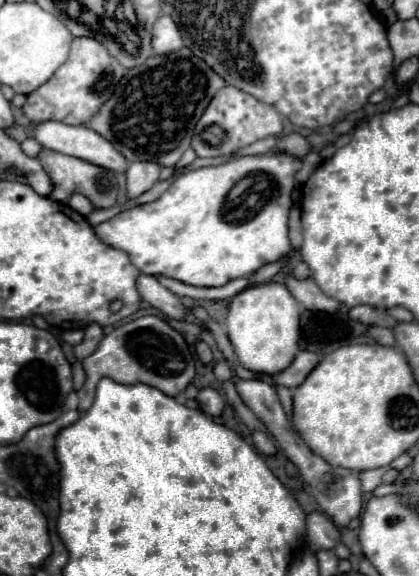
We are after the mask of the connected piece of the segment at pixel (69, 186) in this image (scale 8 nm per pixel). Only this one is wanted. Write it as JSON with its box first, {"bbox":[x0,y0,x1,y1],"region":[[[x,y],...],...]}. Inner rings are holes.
{"bbox":[38,148,118,208],"region":[[[42,148],[42,152],[38,154],[38,160],[40,164],[44,166],[44,170],[50,174],[52,182],[56,184],[54,192],[52,192],[52,200],[58,200],[58,202],[68,202],[70,194],[74,192],[80,192],[84,196],[88,196],[92,200],[92,204],[96,204],[98,208],[110,208],[116,204],[116,192],[118,192],[118,184],[116,184],[116,178],[114,178],[114,172],[106,170],[106,168],[100,168],[96,164],[90,164],[86,160],[80,160],[80,158],[72,158],[72,156],[64,156],[64,154],[58,154],[54,150],[48,150],[48,148]]]}

